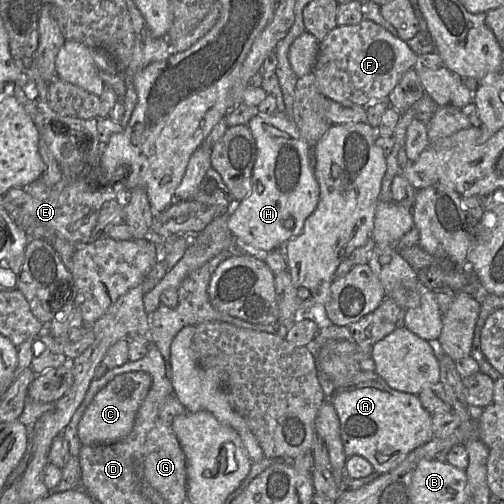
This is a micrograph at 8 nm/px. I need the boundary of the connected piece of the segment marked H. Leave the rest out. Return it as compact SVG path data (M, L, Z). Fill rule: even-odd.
M277 110L273 115L258 114L247 124L256 142L256 160L252 171L250 194L231 209L227 225L239 244L249 246L257 252L281 249L285 259L284 246L288 240L298 236L306 219L314 212L319 201L319 185L309 159L309 145L301 137L292 119Z

